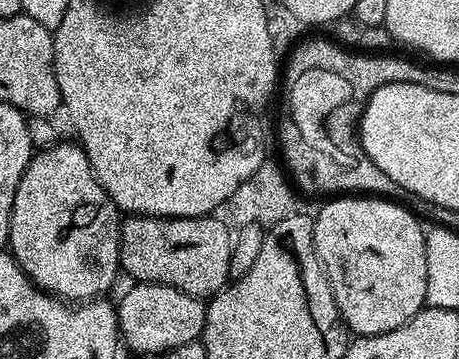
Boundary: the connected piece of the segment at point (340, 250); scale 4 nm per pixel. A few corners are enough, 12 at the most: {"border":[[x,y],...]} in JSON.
{"border":[[335,196],[315,255],[355,336],[427,300],[424,223],[386,197]]}

